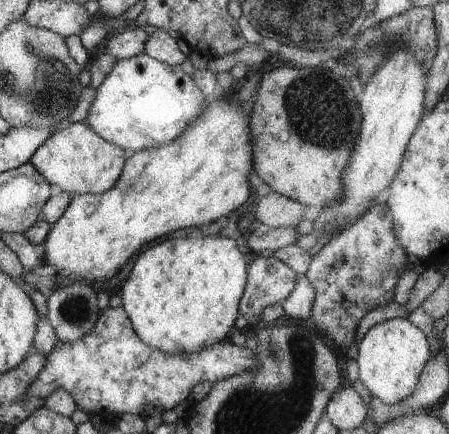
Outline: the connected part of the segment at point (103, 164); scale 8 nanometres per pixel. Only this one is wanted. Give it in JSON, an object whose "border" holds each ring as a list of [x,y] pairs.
{"border":[[[87,122],[57,128],[29,159],[29,163],[49,184],[67,192],[71,198],[83,193],[98,195],[111,190],[122,173],[125,161],[124,150],[103,140]]]}

